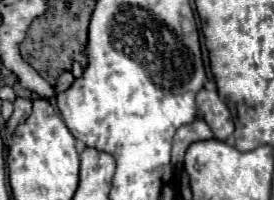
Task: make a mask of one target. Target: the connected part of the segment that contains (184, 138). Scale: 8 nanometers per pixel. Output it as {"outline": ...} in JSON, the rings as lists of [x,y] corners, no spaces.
{"outline":[[[197,119],[185,127],[181,127],[173,139],[173,157],[171,157],[171,163],[175,169],[181,167],[181,155],[189,149],[191,143],[195,141],[207,141],[207,139],[213,139],[213,131],[211,127],[203,121],[203,119]]]}

